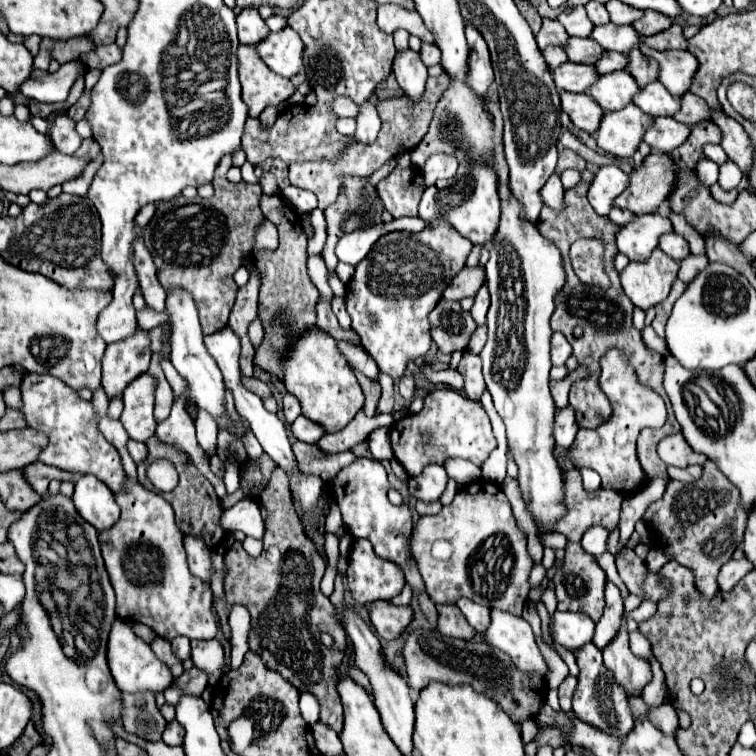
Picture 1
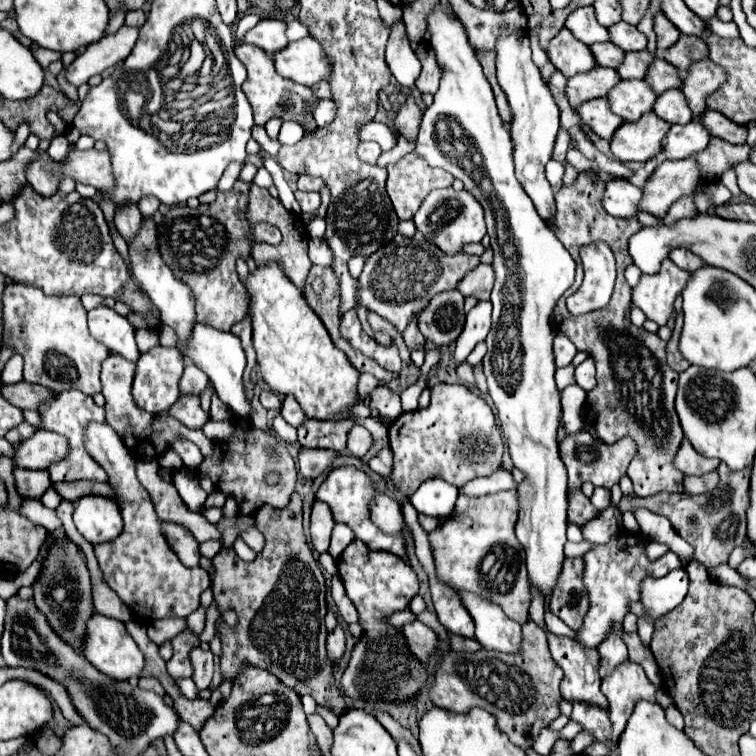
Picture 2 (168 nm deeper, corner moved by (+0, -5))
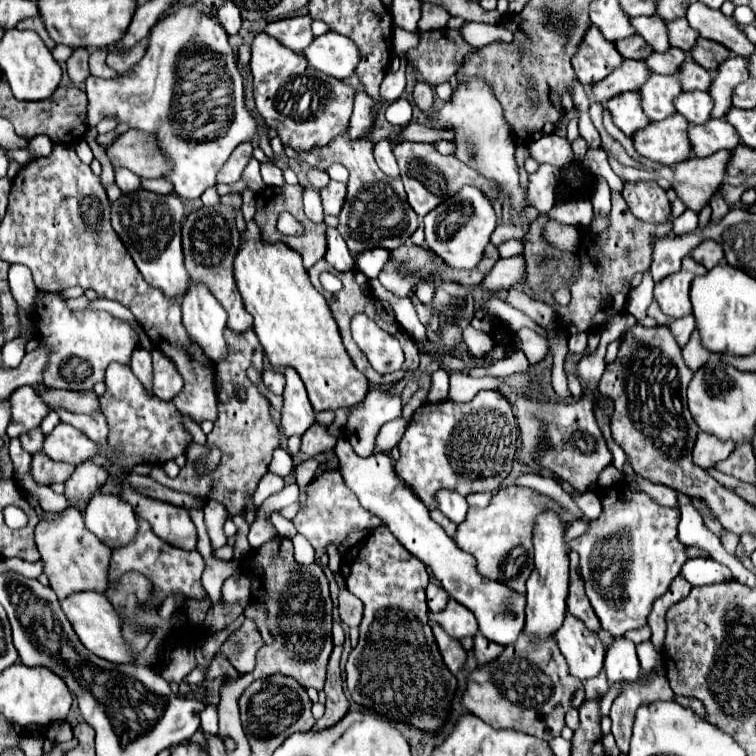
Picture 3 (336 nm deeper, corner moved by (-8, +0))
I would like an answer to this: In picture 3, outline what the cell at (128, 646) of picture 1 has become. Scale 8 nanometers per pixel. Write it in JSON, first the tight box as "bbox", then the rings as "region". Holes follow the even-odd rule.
{"bbox":[62,592,132,664],"region":[[[78,592],[76,596],[68,596],[62,602],[62,610],[68,616],[74,632],[78,634],[80,642],[98,658],[104,658],[108,662],[116,664],[128,664],[132,660],[130,646],[122,636],[122,620],[118,612],[114,610],[112,602],[106,596],[100,596],[96,592]]]}

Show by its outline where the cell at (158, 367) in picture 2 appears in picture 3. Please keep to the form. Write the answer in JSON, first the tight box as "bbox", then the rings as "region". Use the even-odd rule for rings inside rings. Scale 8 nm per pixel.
{"bbox":[152,350,184,400],"region":[[[152,350],[152,394],[160,400],[172,400],[182,388],[184,378],[176,364],[162,350]]]}

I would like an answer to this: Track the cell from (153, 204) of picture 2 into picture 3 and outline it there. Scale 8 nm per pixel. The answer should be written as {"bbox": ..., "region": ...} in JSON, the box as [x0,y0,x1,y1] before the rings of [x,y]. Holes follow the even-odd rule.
{"bbox":[142,178,172,194],"region":[[[162,178],[142,180],[142,188],[148,192],[156,192],[156,194],[170,194],[172,192],[172,184],[168,184],[168,180],[162,180]]]}

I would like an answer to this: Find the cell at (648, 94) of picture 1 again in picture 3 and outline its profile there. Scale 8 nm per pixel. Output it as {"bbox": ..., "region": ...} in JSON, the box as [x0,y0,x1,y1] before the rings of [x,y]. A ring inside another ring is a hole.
{"bbox":[674,90,712,124],"region":[[[692,90],[692,92],[682,92],[674,98],[674,108],[680,112],[690,124],[704,124],[710,118],[712,110],[712,98],[708,92]]]}

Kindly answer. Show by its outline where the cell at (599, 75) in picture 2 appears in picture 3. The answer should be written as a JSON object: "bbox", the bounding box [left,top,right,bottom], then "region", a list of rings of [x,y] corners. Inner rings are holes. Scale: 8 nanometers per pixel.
{"bbox":[592,60,650,102],"region":[[[624,60],[622,66],[614,68],[612,74],[608,74],[604,80],[592,84],[592,94],[596,102],[604,102],[620,92],[638,90],[640,84],[650,76],[650,70],[644,62],[638,60]]]}

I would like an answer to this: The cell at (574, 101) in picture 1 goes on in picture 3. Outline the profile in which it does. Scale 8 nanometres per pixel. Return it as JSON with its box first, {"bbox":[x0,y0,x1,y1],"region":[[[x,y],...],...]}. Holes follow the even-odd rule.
{"bbox":[606,92,650,136],"region":[[[624,92],[606,102],[606,110],[612,116],[612,122],[626,134],[632,136],[632,132],[644,128],[650,120],[644,116],[640,108],[640,98],[636,92]]]}

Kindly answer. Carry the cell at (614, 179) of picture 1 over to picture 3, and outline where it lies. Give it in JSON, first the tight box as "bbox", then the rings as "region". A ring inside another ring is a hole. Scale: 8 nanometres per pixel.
{"bbox":[622,182,670,222],"region":[[[626,182],[622,190],[630,212],[646,222],[664,222],[670,218],[670,202],[666,192],[654,182]]]}

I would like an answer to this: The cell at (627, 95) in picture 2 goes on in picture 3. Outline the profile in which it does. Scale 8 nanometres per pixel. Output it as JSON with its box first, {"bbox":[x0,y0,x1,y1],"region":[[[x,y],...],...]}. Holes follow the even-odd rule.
{"bbox":[638,74,682,122],"region":[[[652,74],[646,84],[638,90],[640,94],[640,104],[644,114],[650,118],[650,122],[664,120],[672,112],[676,112],[672,100],[682,92],[680,82],[676,76],[662,76],[662,74]]]}

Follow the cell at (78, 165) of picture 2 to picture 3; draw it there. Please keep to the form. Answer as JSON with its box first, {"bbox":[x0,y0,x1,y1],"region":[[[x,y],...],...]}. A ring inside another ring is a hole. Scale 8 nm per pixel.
{"bbox":[104,132,164,178],"region":[[[132,132],[118,136],[110,146],[104,146],[112,168],[128,168],[140,178],[162,178],[164,160],[152,152],[152,144],[144,140],[144,132]]]}

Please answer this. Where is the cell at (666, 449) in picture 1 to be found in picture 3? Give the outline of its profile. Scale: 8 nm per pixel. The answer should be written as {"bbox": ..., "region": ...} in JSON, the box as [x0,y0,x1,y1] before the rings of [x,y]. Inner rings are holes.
{"bbox":[692,432,734,470],"region":[[[698,432],[698,440],[696,440],[694,450],[692,450],[694,464],[704,468],[704,470],[714,468],[716,462],[726,460],[732,454],[732,450],[734,450],[732,442],[722,442],[722,440],[716,440],[714,436]]]}

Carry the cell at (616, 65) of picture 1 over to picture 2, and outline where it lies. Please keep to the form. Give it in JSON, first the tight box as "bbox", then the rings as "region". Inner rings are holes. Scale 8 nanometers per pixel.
{"bbox":[618,51,656,79],"region":[[[636,51],[636,53],[626,53],[624,63],[618,67],[622,79],[644,79],[648,67],[656,59],[654,53],[650,51]]]}

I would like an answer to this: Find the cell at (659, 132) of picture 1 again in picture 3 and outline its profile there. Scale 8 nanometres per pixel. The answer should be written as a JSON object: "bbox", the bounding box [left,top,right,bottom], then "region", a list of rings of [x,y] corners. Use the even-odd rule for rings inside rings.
{"bbox":[688,118,740,158],"region":[[[710,118],[706,124],[690,126],[688,138],[692,144],[692,152],[698,158],[710,156],[712,152],[718,152],[722,148],[732,150],[740,142],[736,136],[736,130],[724,118],[720,120]]]}

